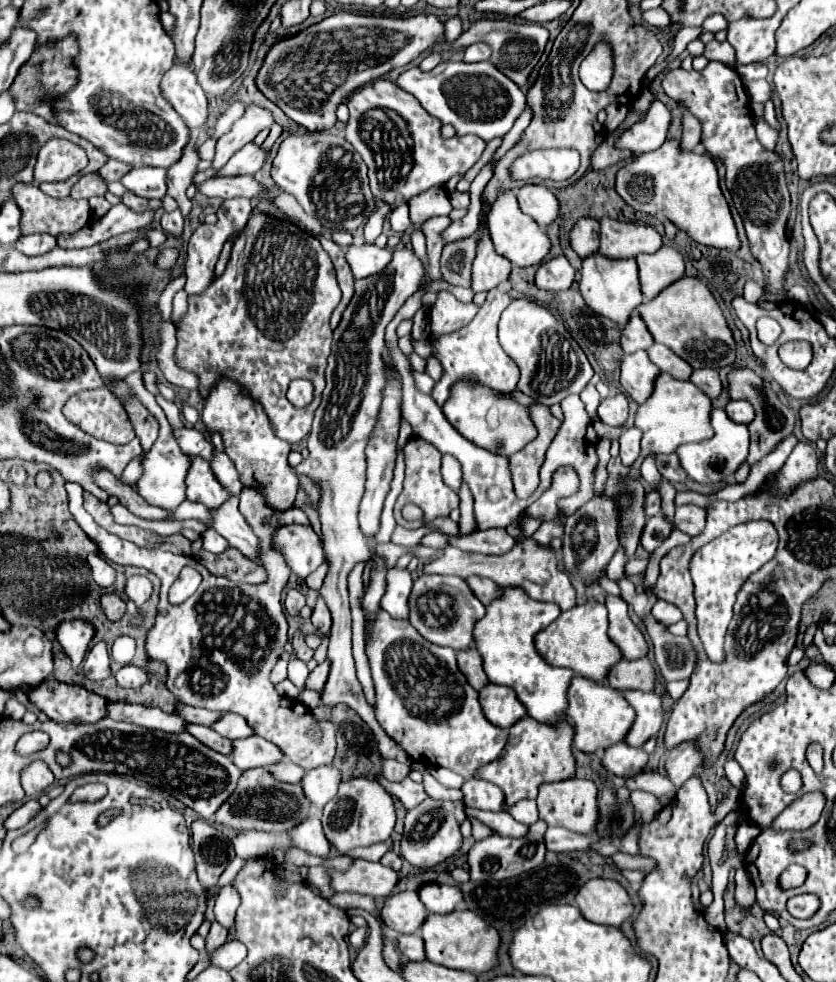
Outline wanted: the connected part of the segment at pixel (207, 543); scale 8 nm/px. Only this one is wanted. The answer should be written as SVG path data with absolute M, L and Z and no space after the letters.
M213 529L206 530L201 538L203 540L202 548L214 554L221 554L230 547L227 540Z

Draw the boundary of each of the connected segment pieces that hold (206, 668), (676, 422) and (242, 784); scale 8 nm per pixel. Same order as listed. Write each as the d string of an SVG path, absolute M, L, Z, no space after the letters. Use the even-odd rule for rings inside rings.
M65 484L69 496L69 510L75 516L81 530L99 542L99 550L117 564L125 566L141 566L153 572L161 580L157 618L153 628L147 632L145 646L151 660L163 660L167 664L167 690L183 704L219 712L235 712L241 714L247 724L255 730L257 736L273 742L283 750L285 758L303 770L311 770L317 766L331 764L335 756L335 728L331 722L323 724L321 742L313 742L305 736L305 730L313 724L313 716L307 706L301 702L283 698L277 694L273 684L269 682L269 672L277 664L279 654L283 652L283 644L287 642L287 620L281 606L281 592L289 580L289 570L279 552L271 550L271 536L275 528L263 524L263 518L271 516L271 510L257 490L241 490L239 510L247 518L247 524L259 534L261 566L267 572L267 580L259 586L251 584L235 584L231 580L219 578L211 574L201 562L185 554L173 554L163 550L147 550L139 548L133 542L121 540L119 536L103 530L85 510L83 510L83 488L79 484ZM183 566L191 566L201 572L203 582L199 590L187 598L183 604L169 604L167 590L179 576ZM259 648L259 658L255 662L253 654Z
M665 372L659 374L659 378L655 380L655 390L651 398L647 398L647 402L643 402L635 414L633 424L643 432L643 435L641 456L632 465L629 479L641 478L640 467L649 454L655 454L655 452L671 454L681 444L709 438L713 434L709 424L709 412L711 412L711 400L693 382L671 378L671 374L665 374Z
M265 768L245 770L237 782L235 794L219 806L213 822L231 826L235 830L263 830L263 832L287 832L309 816L309 800L303 796L299 784L277 782Z

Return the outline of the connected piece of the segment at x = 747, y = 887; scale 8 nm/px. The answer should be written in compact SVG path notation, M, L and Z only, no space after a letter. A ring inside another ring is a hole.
M745 870L737 872L737 890L735 890L735 900L743 910L749 910L755 904L755 886L751 878L747 876Z

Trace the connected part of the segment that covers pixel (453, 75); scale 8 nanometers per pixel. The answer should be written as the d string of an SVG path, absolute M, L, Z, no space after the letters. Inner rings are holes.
M441 62L431 72L409 68L397 78L397 84L411 92L431 116L439 118L443 124L451 124L459 136L475 134L485 142L503 138L525 110L525 94L521 88L505 78L491 62Z

